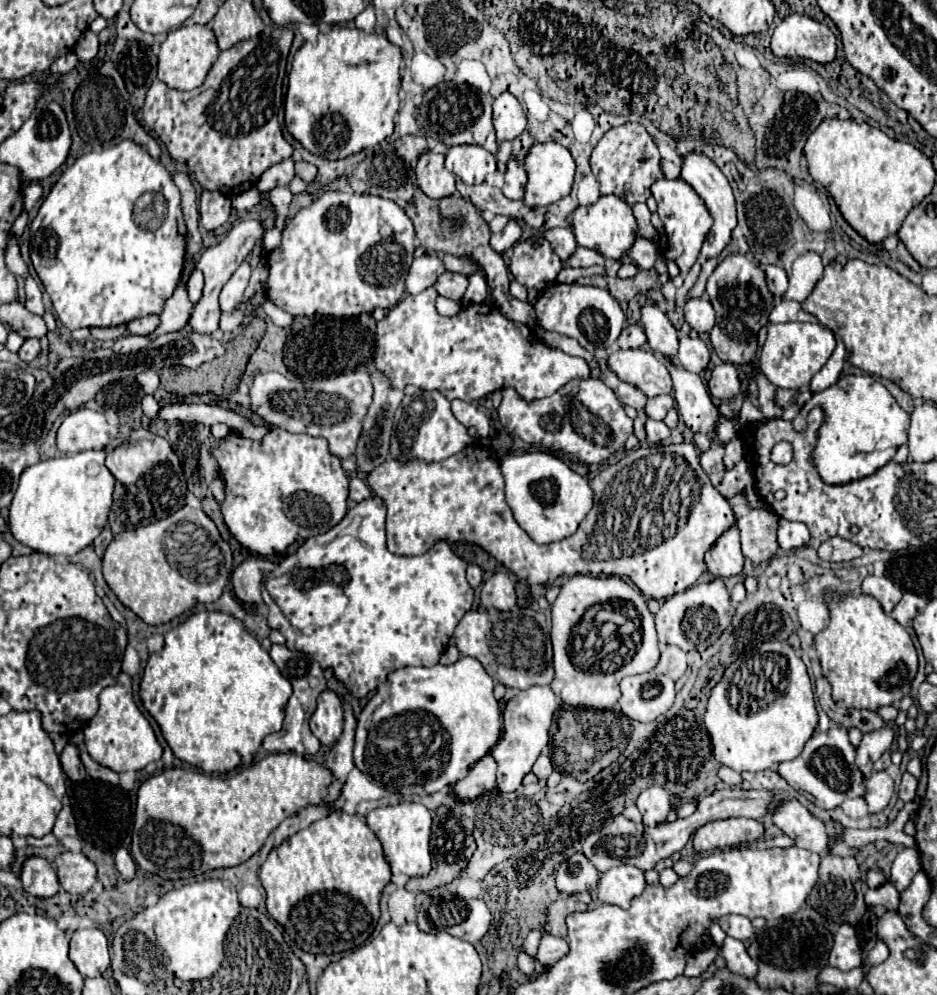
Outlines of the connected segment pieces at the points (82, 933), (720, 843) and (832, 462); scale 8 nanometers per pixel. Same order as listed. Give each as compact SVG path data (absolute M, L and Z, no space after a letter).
M96 927L74 931L70 939L70 961L84 977L102 975L110 967L106 935Z
M742 817L742 819L710 821L694 833L692 841L694 841L694 849L698 853L704 853L712 849L744 845L744 843L760 839L762 835L764 835L762 821Z
M842 375L836 385L824 389L822 393L814 393L812 399L800 409L800 413L792 421L796 431L806 429L806 415L816 405L824 409L824 421L816 431L812 463L820 479L824 479L824 483L828 485L844 485L844 483L852 483L852 479L864 479L864 475L872 475L872 471L884 467L884 463L888 463L896 455L896 449L908 441L910 415L896 403L896 399L892 399L888 389L870 375Z

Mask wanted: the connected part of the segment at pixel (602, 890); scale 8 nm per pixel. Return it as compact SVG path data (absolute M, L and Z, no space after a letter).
M620 865L620 867L612 867L612 871L604 871L600 875L600 883L598 883L598 899L602 903L608 903L608 905L618 905L622 909L628 909L630 907L630 899L640 895L644 891L644 873L638 869L638 867L632 867L632 865Z

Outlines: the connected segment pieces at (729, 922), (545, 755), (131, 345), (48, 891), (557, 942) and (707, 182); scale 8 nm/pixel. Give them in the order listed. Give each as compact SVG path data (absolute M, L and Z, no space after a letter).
M724 915L718 919L718 925L722 927L722 931L734 939L740 939L740 941L746 941L754 929L752 929L752 923L742 917L742 915Z
M544 749L540 753L540 757L536 759L534 767L532 767L532 773L538 777L538 779L548 779L548 775L554 771L552 767L552 759L550 759L550 749Z
M126 335L116 339L114 351L116 353L136 353L140 349L146 349L150 345L150 337L140 337L140 335Z
M30 855L22 863L20 881L24 889L36 897L52 897L60 887L56 879L56 871L52 869L50 861L38 855Z
M544 935L540 939L540 947L538 947L538 955L536 959L548 967L552 963L556 963L560 957L564 957L568 953L568 943L564 937L554 937L554 935Z
M690 151L682 157L682 171L680 171L680 179L684 179L706 203L714 225L702 245L702 257L716 257L720 255L720 251L728 245L730 241L730 233L736 227L736 205L734 205L734 195L732 195L732 187L728 183L728 179L724 177L724 173L716 167L716 163L712 163L712 159L708 159L704 153L698 151Z

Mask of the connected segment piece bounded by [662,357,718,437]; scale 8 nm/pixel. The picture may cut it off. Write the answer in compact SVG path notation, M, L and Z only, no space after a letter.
M662 357L664 365L674 383L674 399L678 413L692 431L702 431L712 437L712 427L718 419L718 409L714 407L706 385L702 385L700 375L686 371L680 363L674 363L668 357Z

